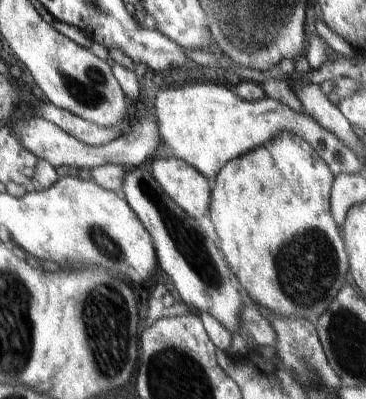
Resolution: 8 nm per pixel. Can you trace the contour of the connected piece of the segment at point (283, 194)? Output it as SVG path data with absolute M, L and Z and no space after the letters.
M281 132L277 138L273 138L271 142L267 142L265 146L253 148L251 152L247 152L247 154L243 154L239 158L229 160L217 172L214 178L215 187L211 190L209 214L219 238L219 244L217 246L219 246L218 249L224 254L231 272L235 274L235 278L239 280L239 284L244 288L245 293L248 294L248 298L254 304L265 308L265 310L269 310L275 316L283 316L283 318L305 318L305 320L309 320L311 324L315 325L321 314L327 312L327 308L335 300L339 290L346 285L347 280L345 280L345 276L347 276L349 270L347 251L335 224L333 214L331 214L331 189L334 175L329 170L329 166L321 160L319 154L315 150L312 150L311 146L303 138L299 138L295 134L289 134L289 132Z

